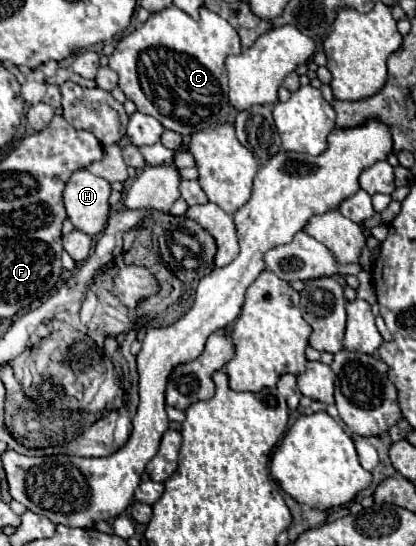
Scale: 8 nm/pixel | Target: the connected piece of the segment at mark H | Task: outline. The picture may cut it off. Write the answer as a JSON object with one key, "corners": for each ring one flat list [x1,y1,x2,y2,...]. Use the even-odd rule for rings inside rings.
{"corners":[[78,169,64,191,64,205,76,229,98,235,104,231,110,213,110,183,86,169]]}

